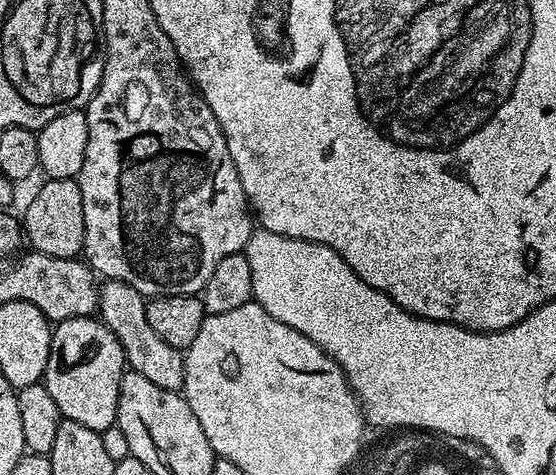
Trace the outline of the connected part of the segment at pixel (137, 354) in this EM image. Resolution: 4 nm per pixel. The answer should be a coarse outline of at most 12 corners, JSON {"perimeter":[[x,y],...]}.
{"perimeter":[[130,284],[99,286],[98,317],[127,366],[179,392],[183,350],[148,323],[147,298]]}

